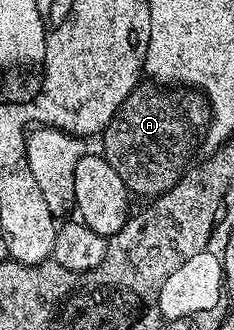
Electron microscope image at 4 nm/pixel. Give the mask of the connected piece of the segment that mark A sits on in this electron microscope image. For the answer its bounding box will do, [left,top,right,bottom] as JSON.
[99,84,209,200]

